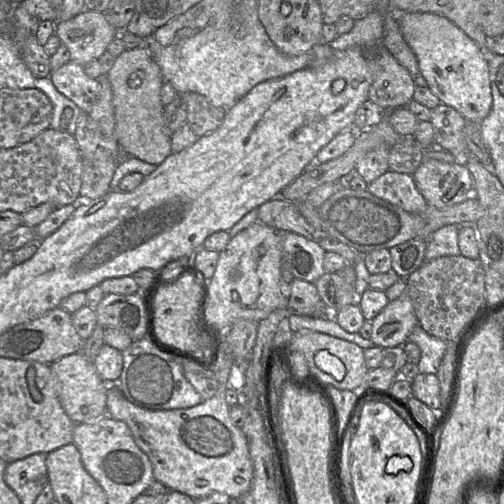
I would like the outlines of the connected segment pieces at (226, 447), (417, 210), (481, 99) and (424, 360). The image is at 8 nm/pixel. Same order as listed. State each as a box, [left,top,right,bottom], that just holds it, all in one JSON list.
[[106,385,254,500],[367,170,428,214],[396,12,492,124],[408,324,447,375]]

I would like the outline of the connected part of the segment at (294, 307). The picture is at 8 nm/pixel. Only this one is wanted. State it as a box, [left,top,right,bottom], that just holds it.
[288,278,332,317]

